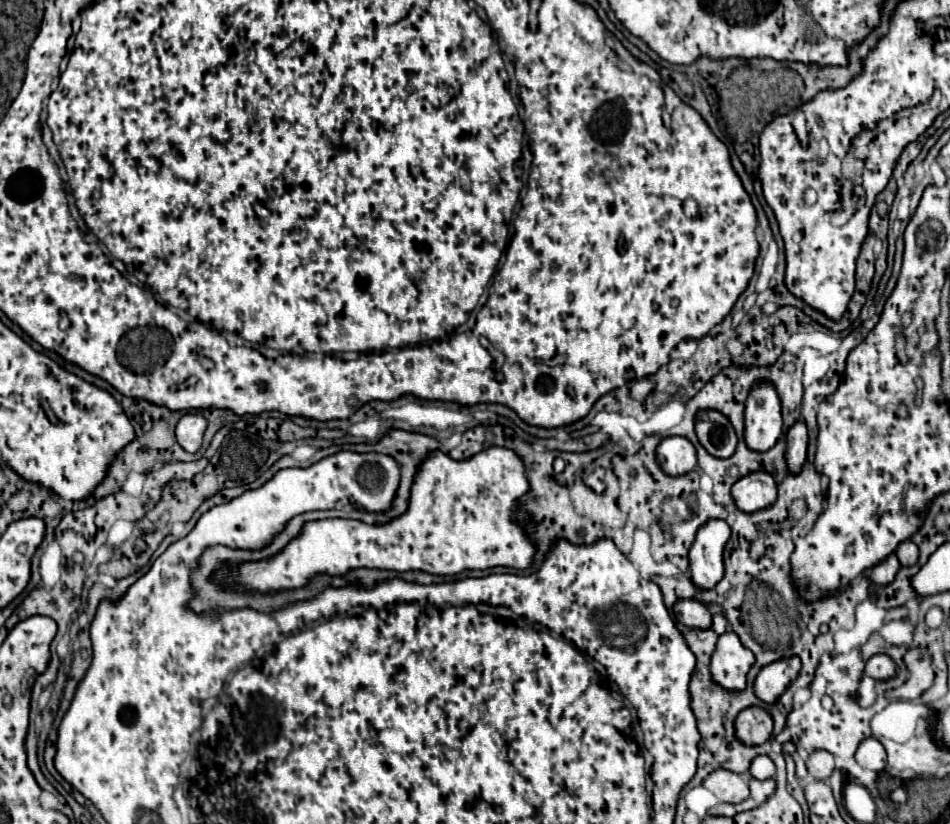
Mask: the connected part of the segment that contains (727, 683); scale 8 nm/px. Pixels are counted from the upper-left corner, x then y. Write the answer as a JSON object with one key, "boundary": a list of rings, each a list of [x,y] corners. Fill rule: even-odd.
{"boundary":[[[726,631],[720,635],[716,651],[712,655],[710,675],[714,683],[728,691],[744,691],[746,675],[754,663],[752,651],[748,651],[736,633]]]}

